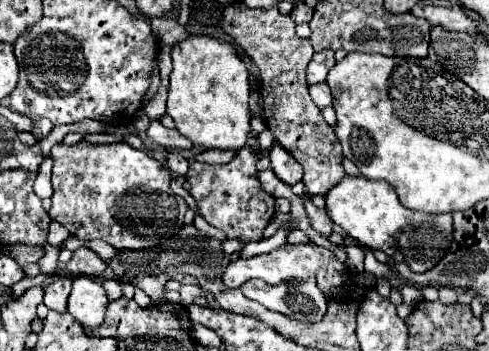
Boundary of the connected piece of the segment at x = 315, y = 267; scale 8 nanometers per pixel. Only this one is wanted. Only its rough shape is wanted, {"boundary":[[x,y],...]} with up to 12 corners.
{"boundary":[[315,243],[237,259],[227,287],[313,277],[327,301],[349,303],[355,273]]}

